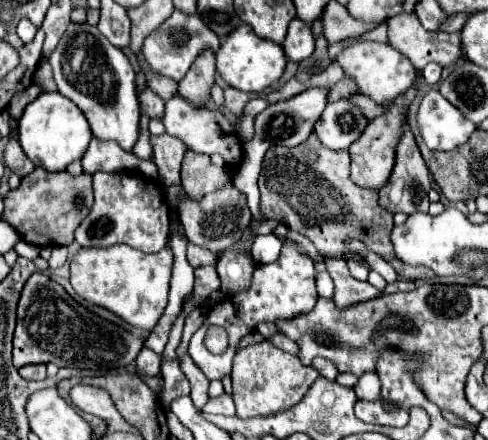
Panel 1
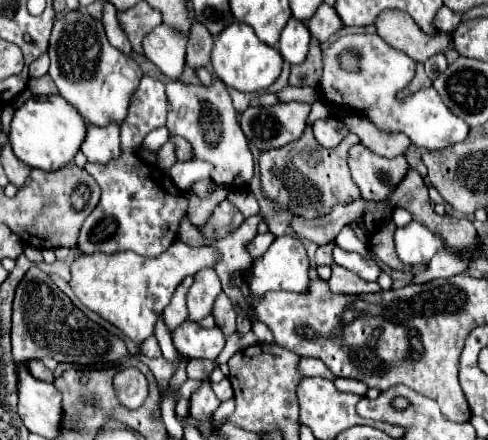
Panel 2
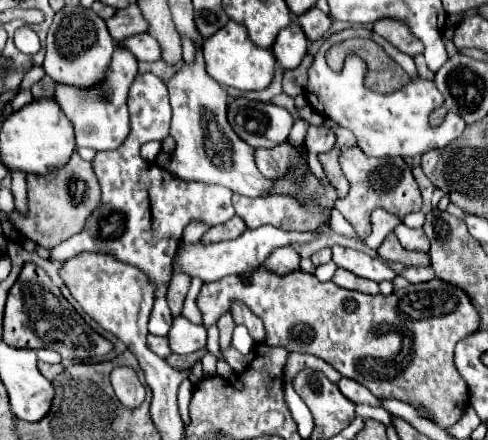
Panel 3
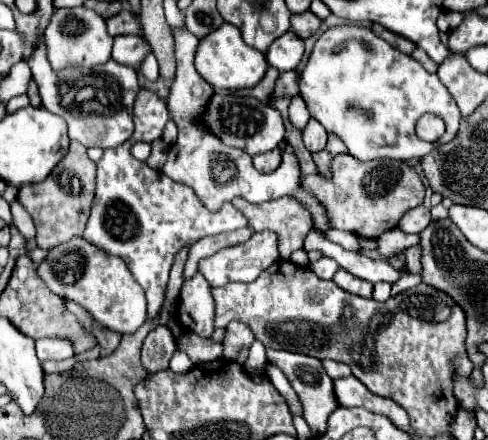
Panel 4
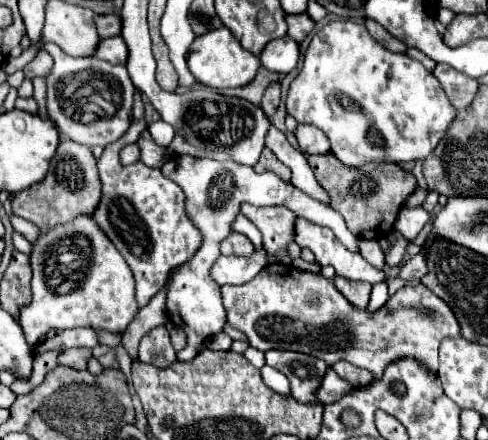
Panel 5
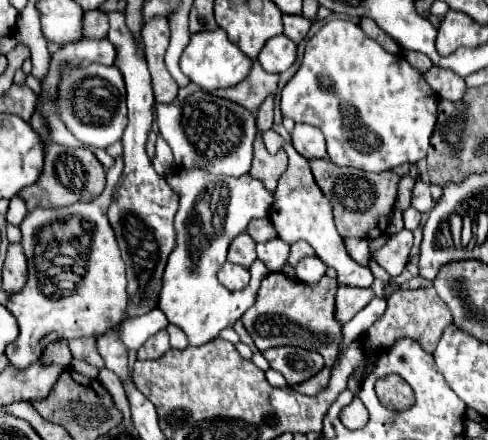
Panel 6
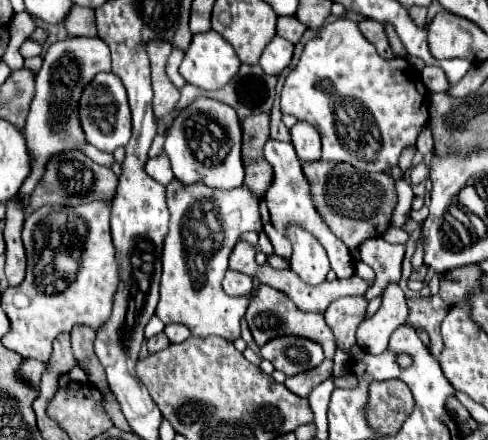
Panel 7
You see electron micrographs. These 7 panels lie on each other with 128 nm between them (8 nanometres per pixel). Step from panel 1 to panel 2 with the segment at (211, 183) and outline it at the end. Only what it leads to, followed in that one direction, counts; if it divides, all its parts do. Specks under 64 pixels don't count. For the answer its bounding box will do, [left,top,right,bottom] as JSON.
[170,136,228,226]

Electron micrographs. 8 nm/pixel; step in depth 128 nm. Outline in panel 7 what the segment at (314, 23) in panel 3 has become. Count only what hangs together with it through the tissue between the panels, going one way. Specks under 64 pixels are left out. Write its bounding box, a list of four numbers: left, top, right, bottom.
[278,16,306,44]

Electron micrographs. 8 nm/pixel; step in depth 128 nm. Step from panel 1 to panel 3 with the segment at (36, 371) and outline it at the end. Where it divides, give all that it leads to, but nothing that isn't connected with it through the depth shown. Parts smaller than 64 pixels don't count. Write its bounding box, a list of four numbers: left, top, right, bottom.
[38,362,64,382]

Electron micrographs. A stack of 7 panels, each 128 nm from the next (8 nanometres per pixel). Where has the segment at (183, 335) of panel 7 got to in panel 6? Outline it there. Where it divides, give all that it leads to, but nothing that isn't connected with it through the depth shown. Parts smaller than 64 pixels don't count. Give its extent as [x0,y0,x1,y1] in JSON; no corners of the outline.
[168,326,188,350]

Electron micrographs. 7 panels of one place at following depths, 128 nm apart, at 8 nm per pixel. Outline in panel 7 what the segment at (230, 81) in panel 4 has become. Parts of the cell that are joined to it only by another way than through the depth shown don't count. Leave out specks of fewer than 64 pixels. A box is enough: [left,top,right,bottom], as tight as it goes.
[180,32,240,90]

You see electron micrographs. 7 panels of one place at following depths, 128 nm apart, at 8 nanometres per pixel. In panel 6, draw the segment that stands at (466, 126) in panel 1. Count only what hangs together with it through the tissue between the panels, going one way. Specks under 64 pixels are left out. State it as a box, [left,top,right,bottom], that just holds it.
[282,20,438,172]

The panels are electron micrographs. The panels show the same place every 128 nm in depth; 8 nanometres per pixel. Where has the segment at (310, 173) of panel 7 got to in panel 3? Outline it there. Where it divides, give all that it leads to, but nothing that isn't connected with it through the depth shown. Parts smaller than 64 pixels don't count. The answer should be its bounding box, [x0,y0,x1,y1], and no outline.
[232,146,422,238]

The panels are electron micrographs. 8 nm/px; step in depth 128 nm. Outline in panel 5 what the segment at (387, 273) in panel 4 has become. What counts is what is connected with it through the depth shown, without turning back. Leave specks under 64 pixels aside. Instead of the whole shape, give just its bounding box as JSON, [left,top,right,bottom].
[296,218,384,284]

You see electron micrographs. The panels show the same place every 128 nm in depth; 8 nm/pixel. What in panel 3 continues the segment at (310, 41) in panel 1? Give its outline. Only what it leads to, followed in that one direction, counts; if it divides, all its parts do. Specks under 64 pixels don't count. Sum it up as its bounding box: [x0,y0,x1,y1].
[272,22,308,70]

